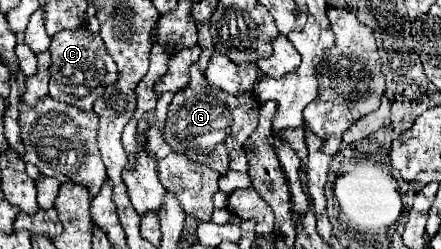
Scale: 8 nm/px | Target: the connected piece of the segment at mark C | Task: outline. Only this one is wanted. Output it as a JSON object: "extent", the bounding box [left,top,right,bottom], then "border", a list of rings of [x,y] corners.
{"extent":[50,28,118,110],"border":[[[86,28],[58,32],[52,38],[50,54],[52,54],[50,96],[54,96],[60,102],[72,104],[80,110],[92,110],[94,102],[104,94],[106,86],[114,84],[118,76],[118,68],[104,50],[102,38],[98,34],[90,34]]]}

